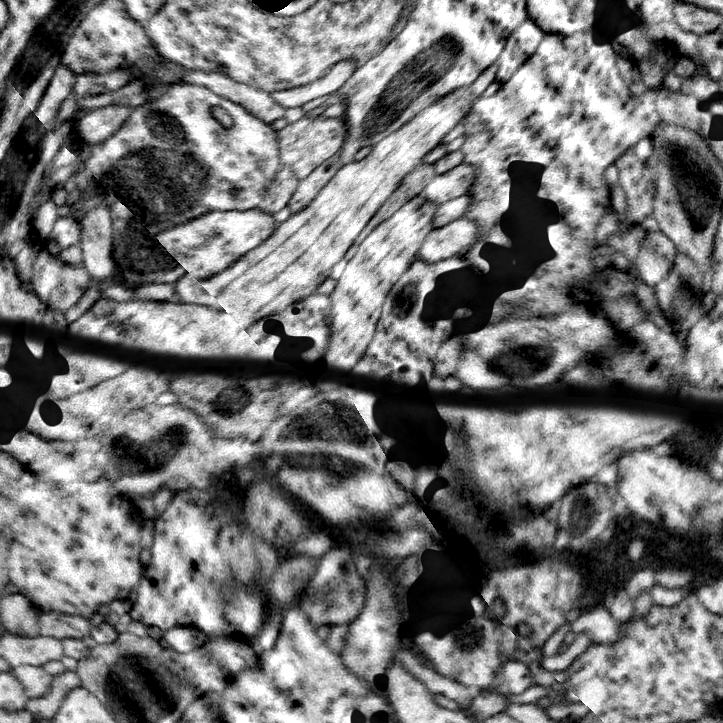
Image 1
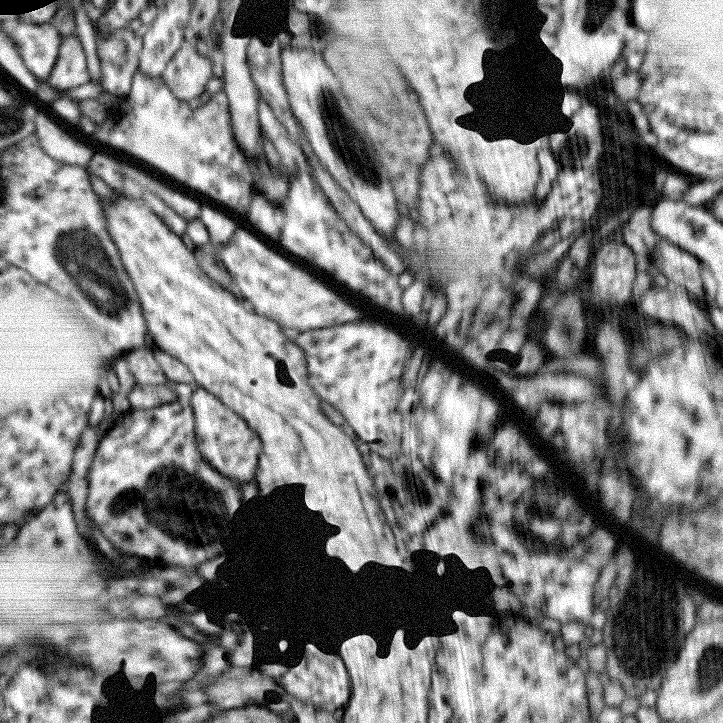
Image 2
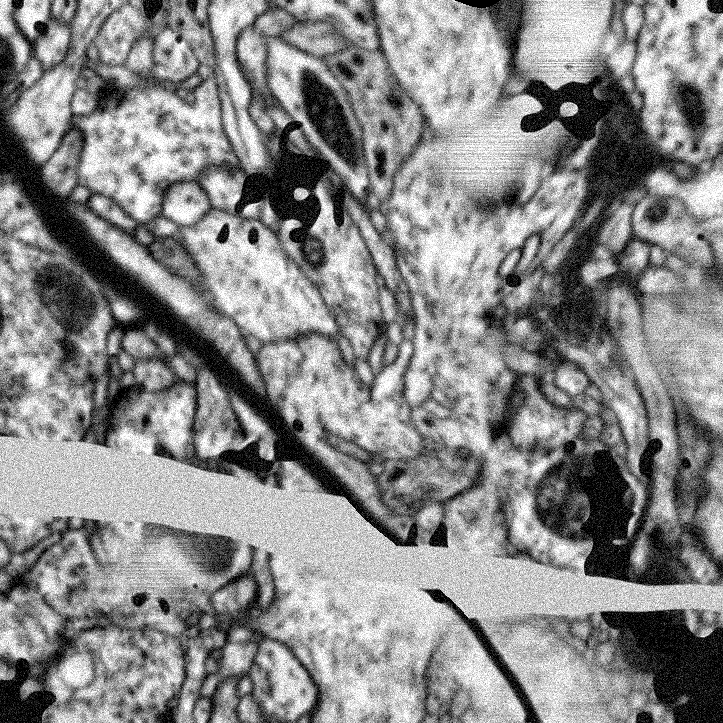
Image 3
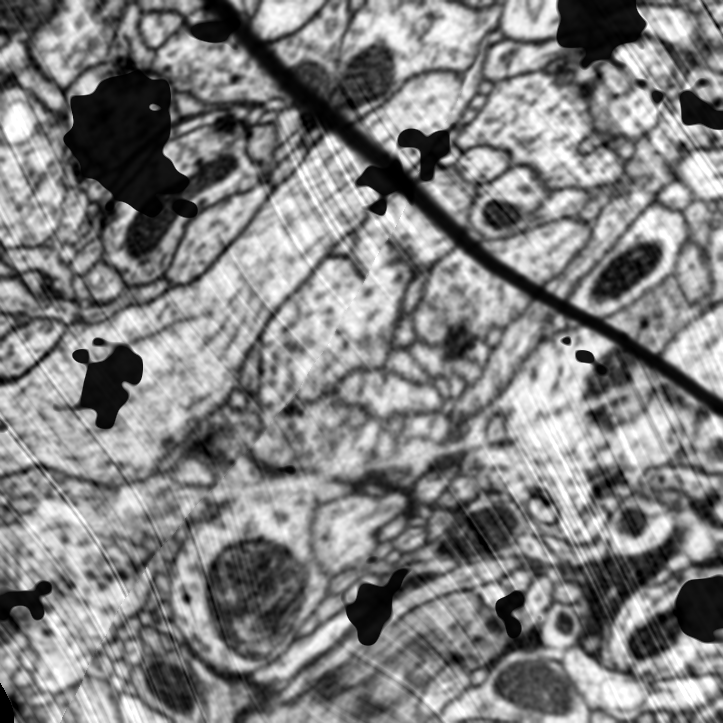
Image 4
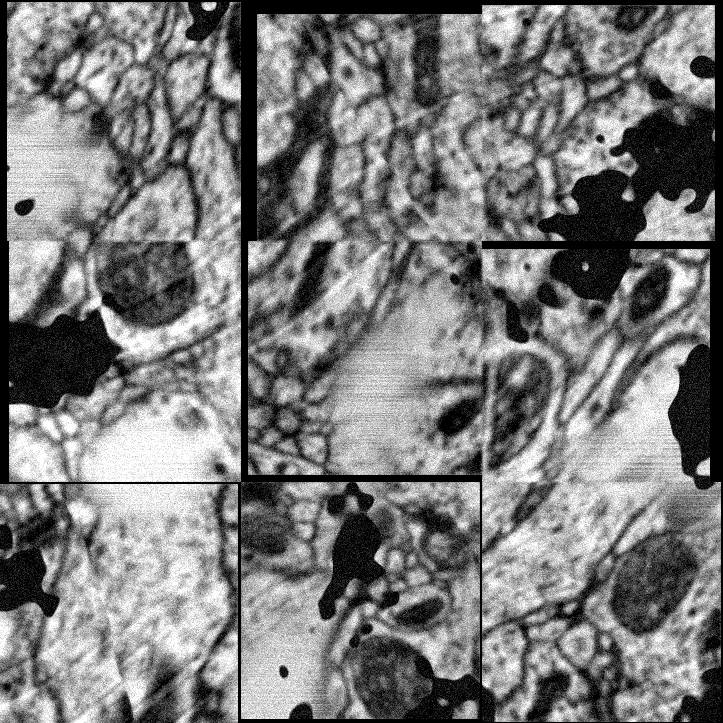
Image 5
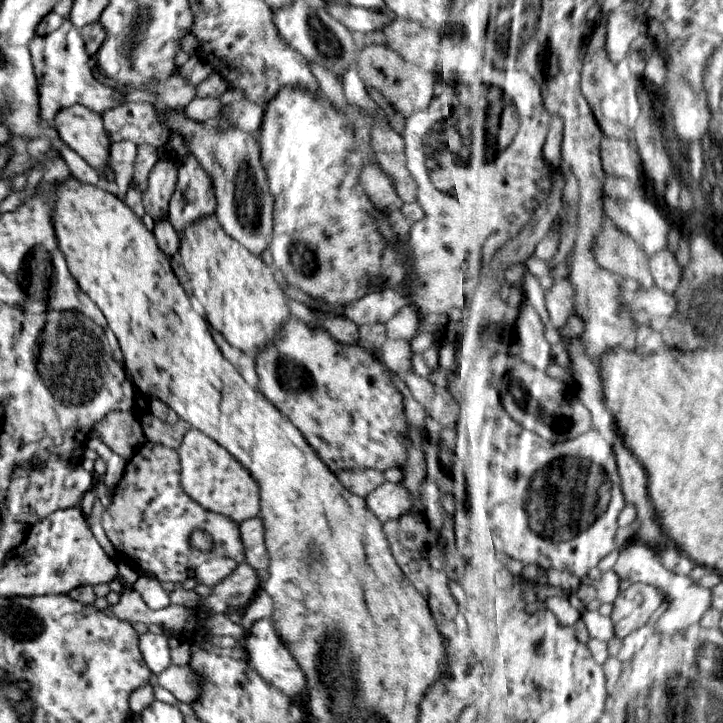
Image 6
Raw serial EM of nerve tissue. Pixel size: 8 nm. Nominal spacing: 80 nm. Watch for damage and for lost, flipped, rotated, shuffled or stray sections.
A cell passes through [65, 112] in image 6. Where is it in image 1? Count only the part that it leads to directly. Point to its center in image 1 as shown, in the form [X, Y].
[699, 21]

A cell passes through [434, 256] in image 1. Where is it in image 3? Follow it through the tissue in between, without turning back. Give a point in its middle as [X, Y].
[236, 1]

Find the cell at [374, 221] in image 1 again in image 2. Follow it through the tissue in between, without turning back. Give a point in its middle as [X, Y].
[206, 256]

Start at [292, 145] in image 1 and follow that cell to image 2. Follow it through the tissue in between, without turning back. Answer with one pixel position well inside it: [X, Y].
[142, 362]

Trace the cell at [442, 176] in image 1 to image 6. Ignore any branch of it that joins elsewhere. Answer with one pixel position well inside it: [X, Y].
[193, 196]

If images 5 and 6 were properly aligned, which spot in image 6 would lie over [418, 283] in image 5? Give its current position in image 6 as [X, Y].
[75, 540]

